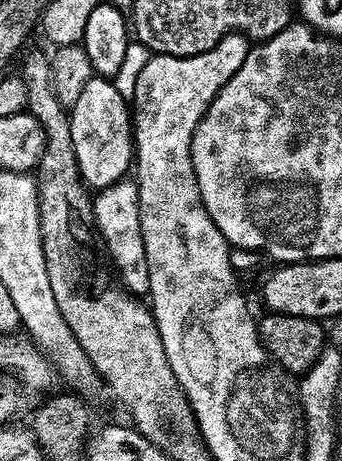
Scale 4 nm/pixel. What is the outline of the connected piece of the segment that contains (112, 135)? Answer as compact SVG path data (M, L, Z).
M95 76L89 80L88 84L82 89L82 94L78 99L75 107L70 110L70 117L72 120L72 143L74 144L74 152L76 153L76 165L80 167L80 176L85 187L89 186L92 192L99 192L101 190L108 190L112 186L119 186L125 181L124 178L134 166L134 118L130 107L130 102L123 98L122 93L118 92L115 81Z

